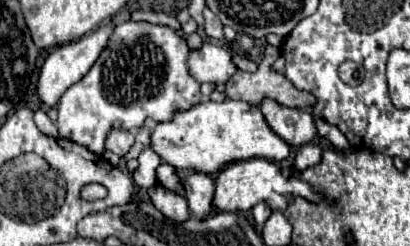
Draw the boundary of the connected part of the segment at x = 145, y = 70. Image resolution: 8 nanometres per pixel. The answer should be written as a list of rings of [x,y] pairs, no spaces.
[[[149,22],[119,24],[109,40],[109,46],[101,52],[93,68],[61,96],[57,104],[59,136],[77,142],[81,146],[87,146],[91,152],[101,156],[105,152],[105,140],[111,130],[141,128],[147,118],[155,122],[167,122],[173,120],[175,112],[193,108],[203,100],[203,96],[199,90],[199,82],[189,74],[189,64],[187,64],[189,52],[191,48],[187,46],[187,42],[169,26],[155,26]]]

